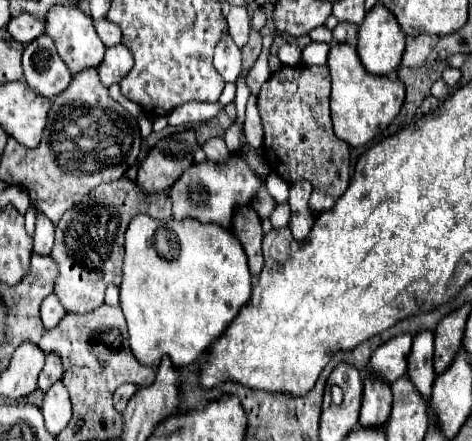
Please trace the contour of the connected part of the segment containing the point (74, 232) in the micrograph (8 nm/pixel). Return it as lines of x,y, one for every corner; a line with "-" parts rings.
121,178
109,184
101,184
95,190
91,190
81,202
77,202
71,210
65,212
65,216
61,218
61,222
55,228
55,246
51,252
51,258
57,262
59,266
59,278
55,284
55,292
57,298
61,300
61,304
75,314
85,314
95,310
97,306
103,304
103,294
105,288
109,284
121,284
121,264
123,264
123,246
125,246
125,230
131,222
133,216
137,214
147,214
153,218
171,218
171,202
169,202
169,194
167,192
157,192
157,194
149,194
145,190
141,190
137,186
135,180
129,178

